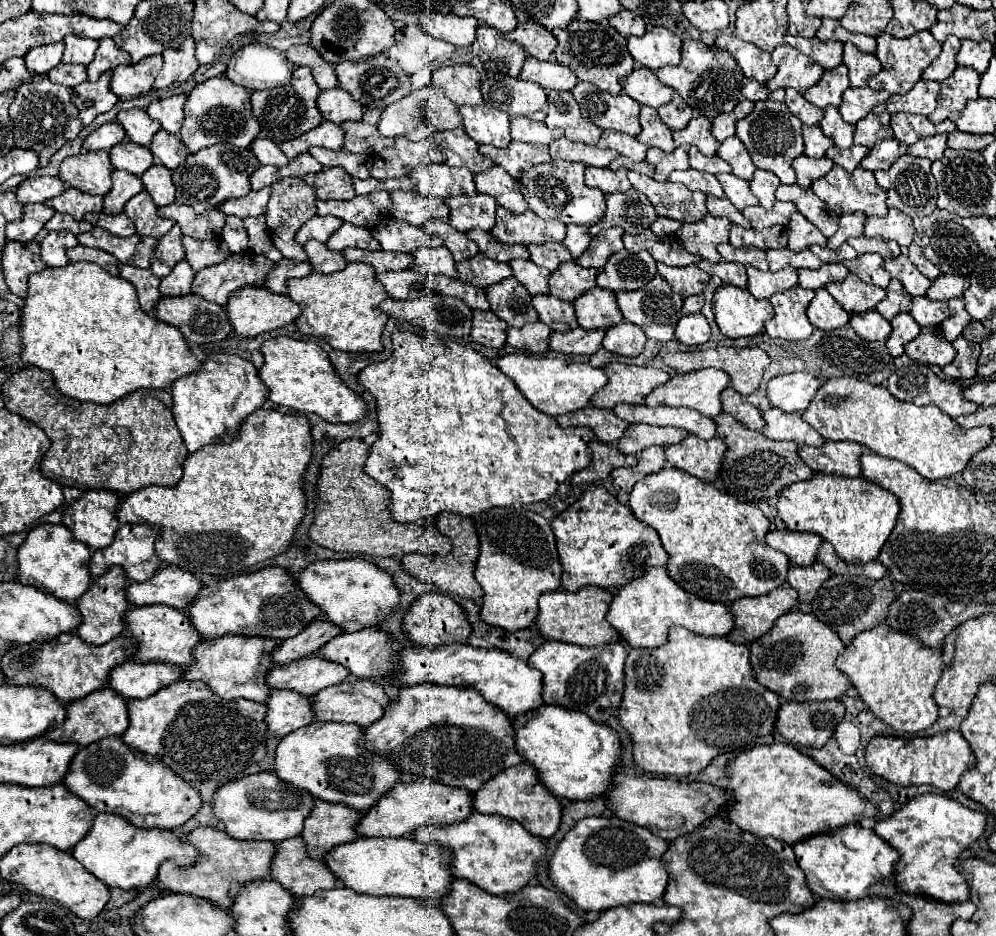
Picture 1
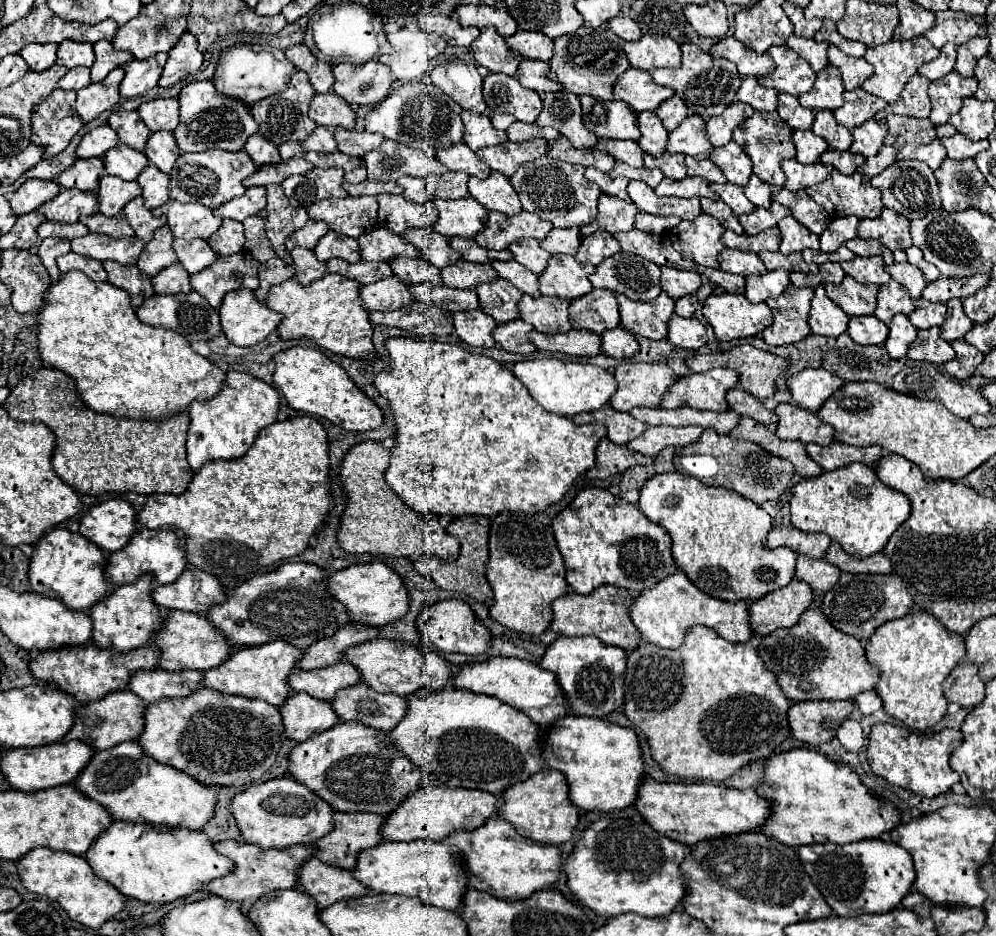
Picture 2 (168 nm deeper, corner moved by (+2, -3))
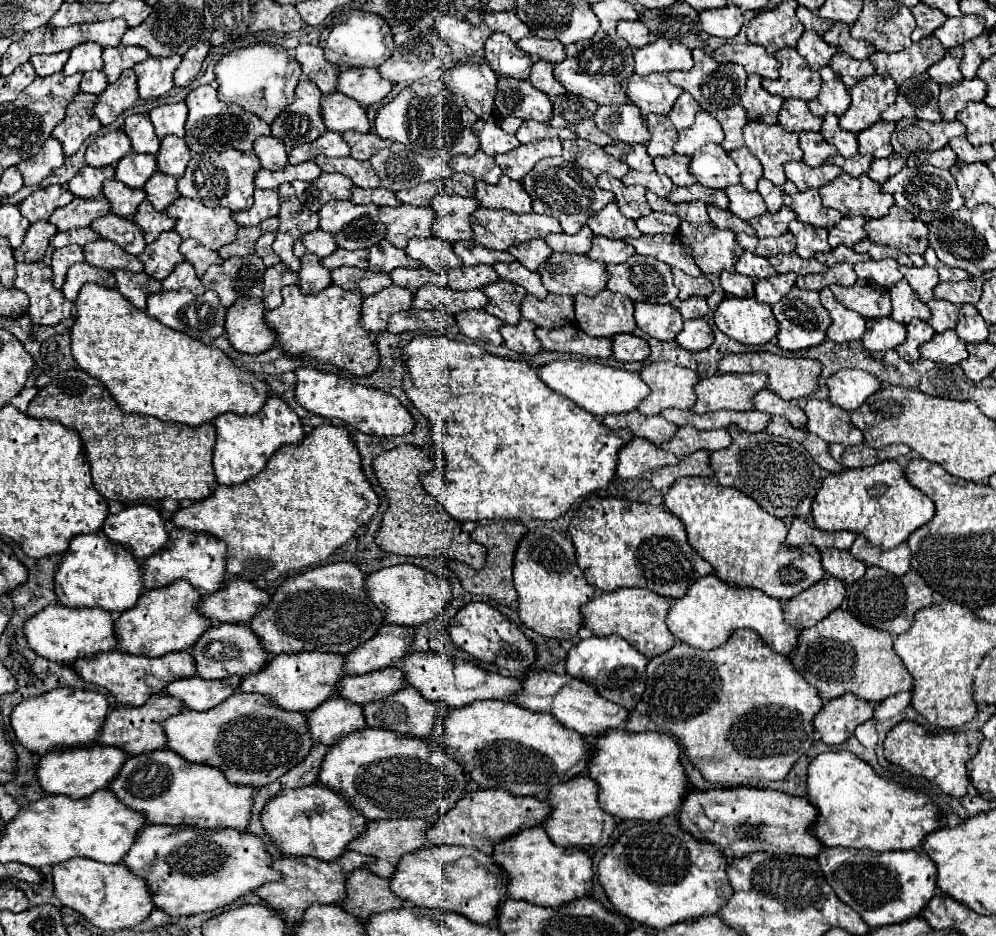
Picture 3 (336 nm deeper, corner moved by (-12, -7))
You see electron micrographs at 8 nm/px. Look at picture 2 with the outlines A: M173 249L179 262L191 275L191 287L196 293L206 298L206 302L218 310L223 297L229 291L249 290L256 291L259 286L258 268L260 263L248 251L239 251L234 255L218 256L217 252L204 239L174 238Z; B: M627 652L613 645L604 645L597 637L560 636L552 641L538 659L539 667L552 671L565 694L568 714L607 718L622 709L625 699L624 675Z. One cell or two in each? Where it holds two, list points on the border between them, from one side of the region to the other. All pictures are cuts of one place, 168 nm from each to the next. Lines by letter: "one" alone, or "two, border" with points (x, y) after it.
A: two, border (219, 256), (209, 266), (195, 272), (191, 276)
B: one

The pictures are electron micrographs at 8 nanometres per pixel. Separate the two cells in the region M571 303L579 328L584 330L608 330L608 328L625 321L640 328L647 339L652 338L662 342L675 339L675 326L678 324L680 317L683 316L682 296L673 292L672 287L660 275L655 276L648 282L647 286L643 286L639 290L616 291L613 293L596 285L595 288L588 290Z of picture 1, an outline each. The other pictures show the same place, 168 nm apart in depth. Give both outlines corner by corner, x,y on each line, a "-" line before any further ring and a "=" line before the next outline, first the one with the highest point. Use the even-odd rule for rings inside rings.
660,275
655,276
647,286
639,290
616,291
615,295
623,321
635,324
644,332
647,339
662,342
675,339
675,326
683,316
683,298
677,292
673,292
672,287
=
597,285
571,303
578,327
584,330
608,330
623,322
615,293

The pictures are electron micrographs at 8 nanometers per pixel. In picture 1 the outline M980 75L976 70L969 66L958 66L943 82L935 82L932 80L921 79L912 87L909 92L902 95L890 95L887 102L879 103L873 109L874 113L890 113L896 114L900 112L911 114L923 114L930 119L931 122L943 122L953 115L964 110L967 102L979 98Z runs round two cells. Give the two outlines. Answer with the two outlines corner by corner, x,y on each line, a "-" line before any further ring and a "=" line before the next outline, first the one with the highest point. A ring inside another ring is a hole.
958,66
941,82
937,106
927,116
931,122
943,122
964,110
967,102
979,98
980,75
969,66
=
921,79
909,92
902,95
890,95
887,102
879,103
874,113
896,114
900,112
929,116
937,106
941,83

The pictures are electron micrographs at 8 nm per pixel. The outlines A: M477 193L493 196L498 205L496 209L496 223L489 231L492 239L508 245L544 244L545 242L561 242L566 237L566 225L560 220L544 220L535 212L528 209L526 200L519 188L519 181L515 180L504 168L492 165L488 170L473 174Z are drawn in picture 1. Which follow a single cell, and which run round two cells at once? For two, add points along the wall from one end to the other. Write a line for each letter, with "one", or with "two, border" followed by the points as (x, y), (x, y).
A: two, border (498, 206), (501, 205), (518, 214), (523, 213), (527, 208)

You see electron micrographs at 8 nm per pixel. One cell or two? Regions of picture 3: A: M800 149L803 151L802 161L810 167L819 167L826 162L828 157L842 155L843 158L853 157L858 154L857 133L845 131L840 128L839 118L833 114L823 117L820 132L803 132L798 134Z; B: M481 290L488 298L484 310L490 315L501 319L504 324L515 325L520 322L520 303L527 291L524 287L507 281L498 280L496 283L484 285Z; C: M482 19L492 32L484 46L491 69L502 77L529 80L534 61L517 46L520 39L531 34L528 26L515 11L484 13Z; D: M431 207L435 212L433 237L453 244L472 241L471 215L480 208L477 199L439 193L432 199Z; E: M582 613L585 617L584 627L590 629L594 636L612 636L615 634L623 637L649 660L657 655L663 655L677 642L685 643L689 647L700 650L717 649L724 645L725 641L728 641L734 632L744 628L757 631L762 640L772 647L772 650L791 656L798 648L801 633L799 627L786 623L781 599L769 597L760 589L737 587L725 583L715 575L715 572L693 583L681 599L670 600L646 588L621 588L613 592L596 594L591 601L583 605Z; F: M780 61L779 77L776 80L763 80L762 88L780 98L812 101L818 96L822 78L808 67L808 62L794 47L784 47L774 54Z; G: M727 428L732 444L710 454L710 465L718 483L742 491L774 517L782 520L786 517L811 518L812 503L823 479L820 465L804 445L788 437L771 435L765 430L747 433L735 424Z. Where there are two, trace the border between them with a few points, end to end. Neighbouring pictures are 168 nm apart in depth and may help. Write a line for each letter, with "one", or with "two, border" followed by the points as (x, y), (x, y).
A: two, border (819, 132), (829, 143), (838, 153)
B: one
C: two, border (492, 32), (505, 33), (516, 42)
D: one
E: two, border (671, 600), (665, 624), (677, 641)
F: one
G: one

